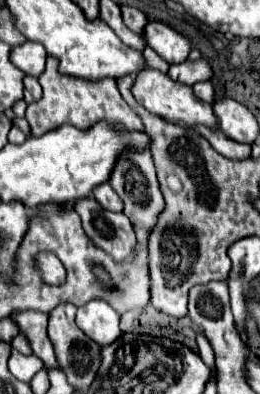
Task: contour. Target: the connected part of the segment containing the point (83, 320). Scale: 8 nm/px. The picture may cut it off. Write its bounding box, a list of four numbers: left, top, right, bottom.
[77,299,121,345]

